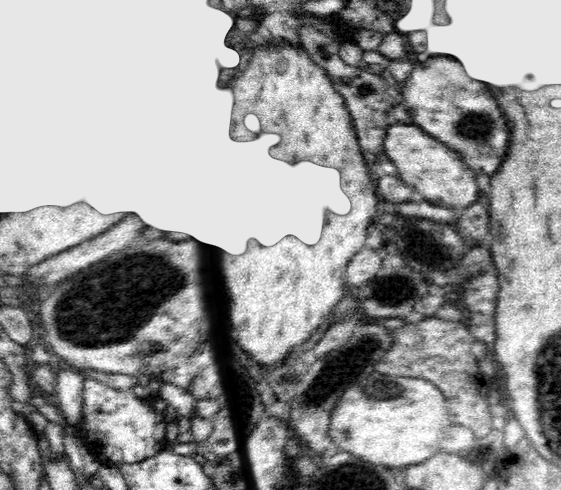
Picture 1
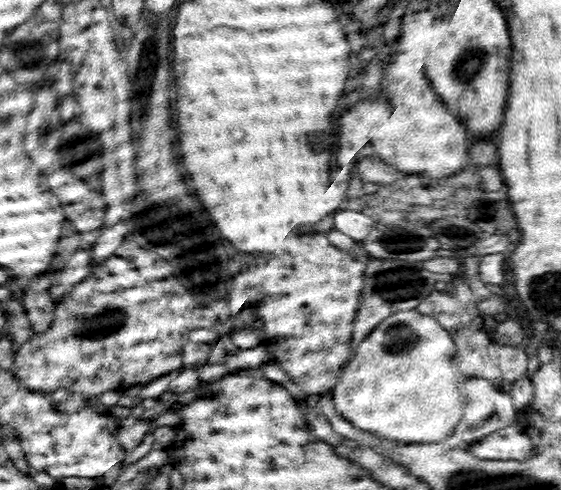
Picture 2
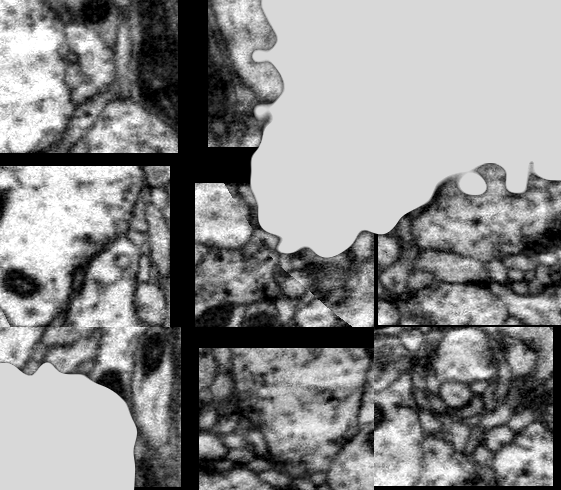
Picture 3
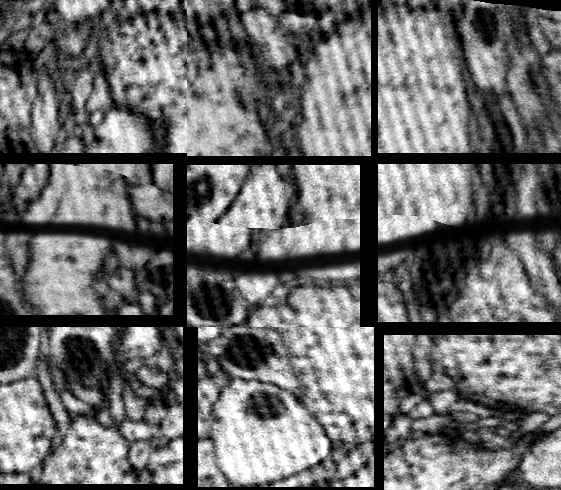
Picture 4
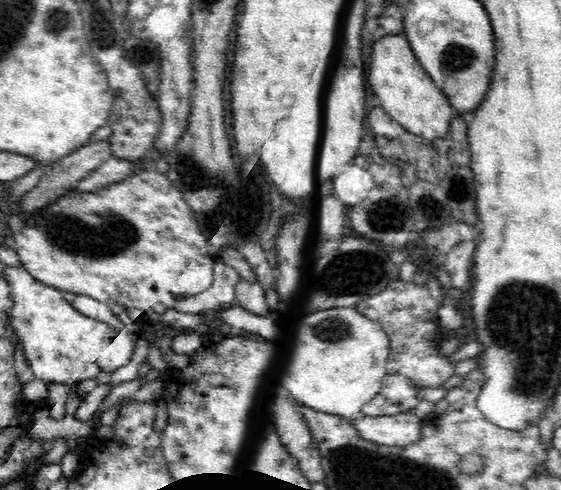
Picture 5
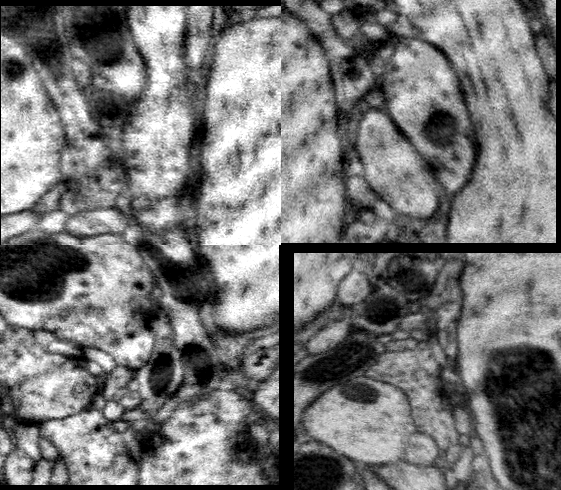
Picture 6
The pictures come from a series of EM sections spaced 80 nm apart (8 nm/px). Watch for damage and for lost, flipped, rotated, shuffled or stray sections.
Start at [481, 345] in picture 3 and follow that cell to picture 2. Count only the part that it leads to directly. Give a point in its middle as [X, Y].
[493, 265]

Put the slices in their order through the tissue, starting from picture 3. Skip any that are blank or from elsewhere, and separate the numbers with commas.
3, 4, 2, 5, 6, 1

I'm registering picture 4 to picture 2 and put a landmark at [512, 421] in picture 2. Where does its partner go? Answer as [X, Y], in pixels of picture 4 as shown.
[157, 477]

